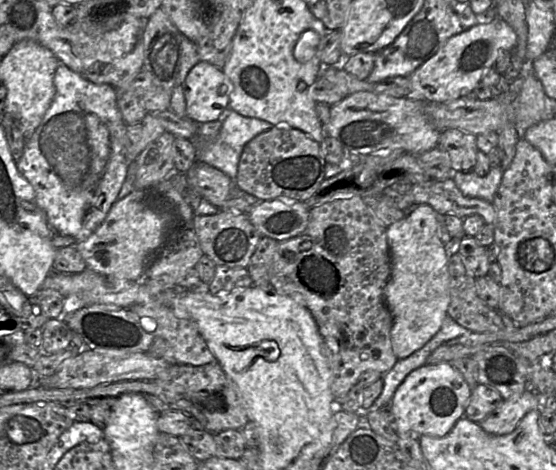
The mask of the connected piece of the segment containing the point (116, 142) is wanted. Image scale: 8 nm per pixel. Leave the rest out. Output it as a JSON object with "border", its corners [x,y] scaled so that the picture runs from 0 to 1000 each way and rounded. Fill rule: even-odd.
{"border":[[[117,136],[103,143],[95,172],[95,215],[72,266],[47,296],[31,355],[61,400],[67,434],[83,453],[88,481],[106,498],[131,504],[137,519],[171,494],[212,423],[234,347],[228,343],[232,294],[210,223],[214,194],[207,185],[165,177]]]}

